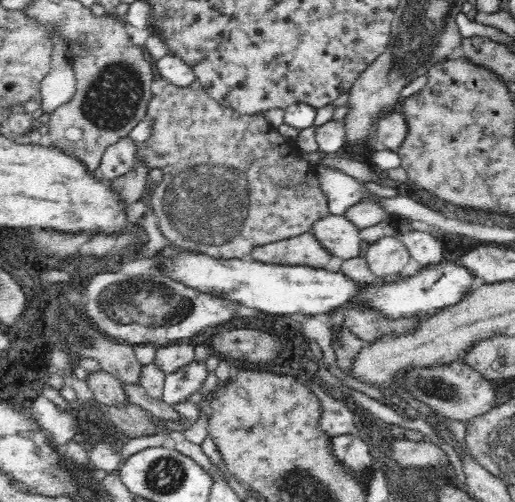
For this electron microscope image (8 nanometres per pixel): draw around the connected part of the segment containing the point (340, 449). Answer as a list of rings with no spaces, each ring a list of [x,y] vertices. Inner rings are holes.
[[[346,434],[331,438],[333,443],[333,456],[339,460],[342,465],[357,476],[366,472],[373,473],[373,452],[372,446],[368,441],[363,441],[355,434]]]

